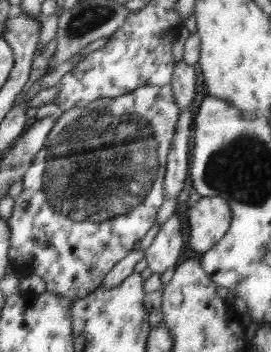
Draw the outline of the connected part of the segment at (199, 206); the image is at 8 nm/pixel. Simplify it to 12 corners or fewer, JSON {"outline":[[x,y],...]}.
{"outline":[[221,197],[190,205],[188,247],[203,255],[229,231]]}

